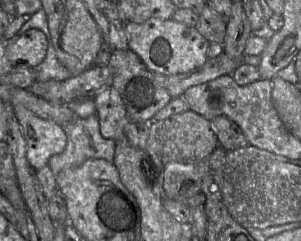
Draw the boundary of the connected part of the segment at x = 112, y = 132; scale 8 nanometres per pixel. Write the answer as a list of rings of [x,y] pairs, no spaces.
[[[113,85],[99,90],[93,96],[93,100],[102,136],[115,141],[124,137],[124,129],[130,119]]]

